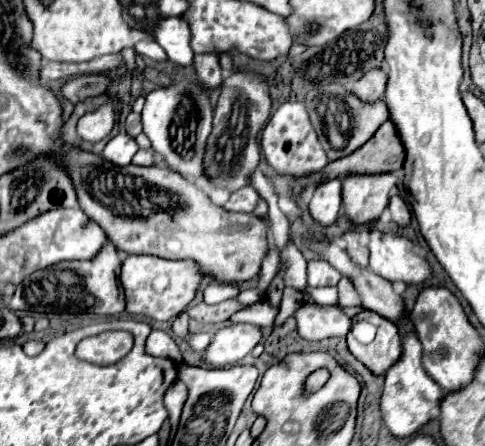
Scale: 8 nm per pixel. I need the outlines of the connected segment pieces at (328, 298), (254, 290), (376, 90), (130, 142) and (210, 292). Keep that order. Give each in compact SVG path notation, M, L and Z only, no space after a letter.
M336 287L308 289L308 293L310 293L320 305L338 305L338 289L336 289Z
M250 287L250 289L244 289L244 291L238 295L238 301L250 305L250 303L260 301L260 297L264 297L264 291L258 289L258 287Z
M372 69L352 85L350 93L360 97L360 101L372 103L372 101L378 101L378 99L384 97L384 89L386 89L384 69Z
M120 131L116 137L112 137L112 139L106 143L102 155L104 155L108 161L116 163L116 165L130 165L130 161L132 161L132 157L134 157L136 151L138 151L136 139L130 137L128 133Z
M210 283L203 292L203 301L208 298L234 298L240 293L240 287L236 283Z

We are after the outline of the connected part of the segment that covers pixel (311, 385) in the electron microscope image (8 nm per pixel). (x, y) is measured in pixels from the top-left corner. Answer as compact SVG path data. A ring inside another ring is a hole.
M318 369L318 371L314 371L314 373L308 377L308 381L306 381L308 391L316 391L316 389L320 389L320 387L326 383L326 379L328 379L328 371L326 371L326 369Z

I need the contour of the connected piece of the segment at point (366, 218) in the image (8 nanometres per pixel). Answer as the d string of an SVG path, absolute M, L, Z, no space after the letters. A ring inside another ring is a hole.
M392 173L384 175L350 175L342 179L344 215L354 225L366 225L384 213L390 201L390 191L396 185Z

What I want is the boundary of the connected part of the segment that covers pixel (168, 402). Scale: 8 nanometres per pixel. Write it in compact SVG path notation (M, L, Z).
M166 391L164 395L164 405L170 413L170 423L174 425L172 429L176 429L178 421L180 421L180 413L182 413L182 407L184 407L184 401L186 401L186 391Z

